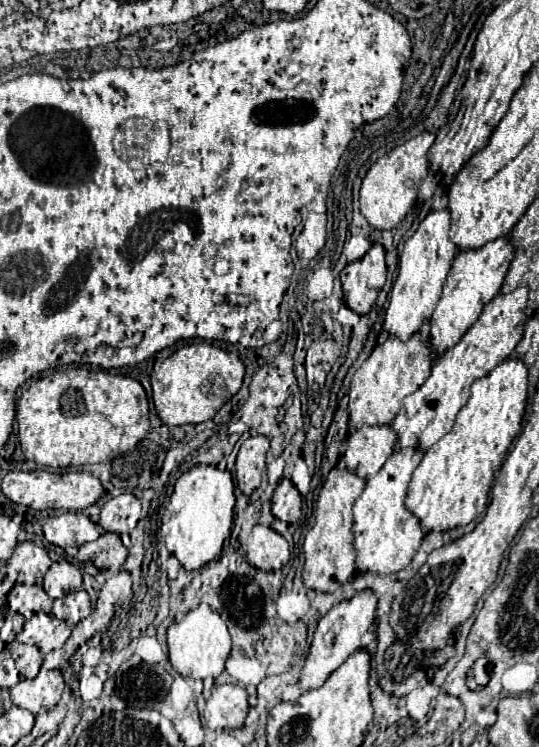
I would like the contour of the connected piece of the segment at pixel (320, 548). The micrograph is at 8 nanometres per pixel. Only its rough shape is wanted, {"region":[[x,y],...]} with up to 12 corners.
{"region":[[335,466],[303,542],[307,588],[355,572],[353,502],[365,478]]}

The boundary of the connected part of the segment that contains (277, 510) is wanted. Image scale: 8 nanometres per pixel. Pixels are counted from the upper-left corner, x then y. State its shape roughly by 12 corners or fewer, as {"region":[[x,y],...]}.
{"region":[[283,478],[271,512],[285,522],[301,518],[301,494]]}

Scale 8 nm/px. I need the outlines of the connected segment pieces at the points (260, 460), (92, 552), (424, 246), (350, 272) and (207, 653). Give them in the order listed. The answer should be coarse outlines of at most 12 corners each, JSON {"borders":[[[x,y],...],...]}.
{"borders":[[[251,436],[239,448],[235,480],[245,496],[261,484],[269,440]],[[107,532],[78,547],[77,559],[119,572],[127,548]],[[449,210],[405,240],[383,328],[401,340],[433,314],[457,254]],[[375,244],[339,278],[343,302],[367,314],[385,284],[385,248]],[[199,604],[167,630],[183,678],[217,678],[231,652],[219,612]]]}

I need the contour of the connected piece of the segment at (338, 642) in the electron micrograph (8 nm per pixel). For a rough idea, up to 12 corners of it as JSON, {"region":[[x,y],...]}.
{"region":[[357,592],[319,620],[299,680],[319,688],[373,624],[377,596]]}

